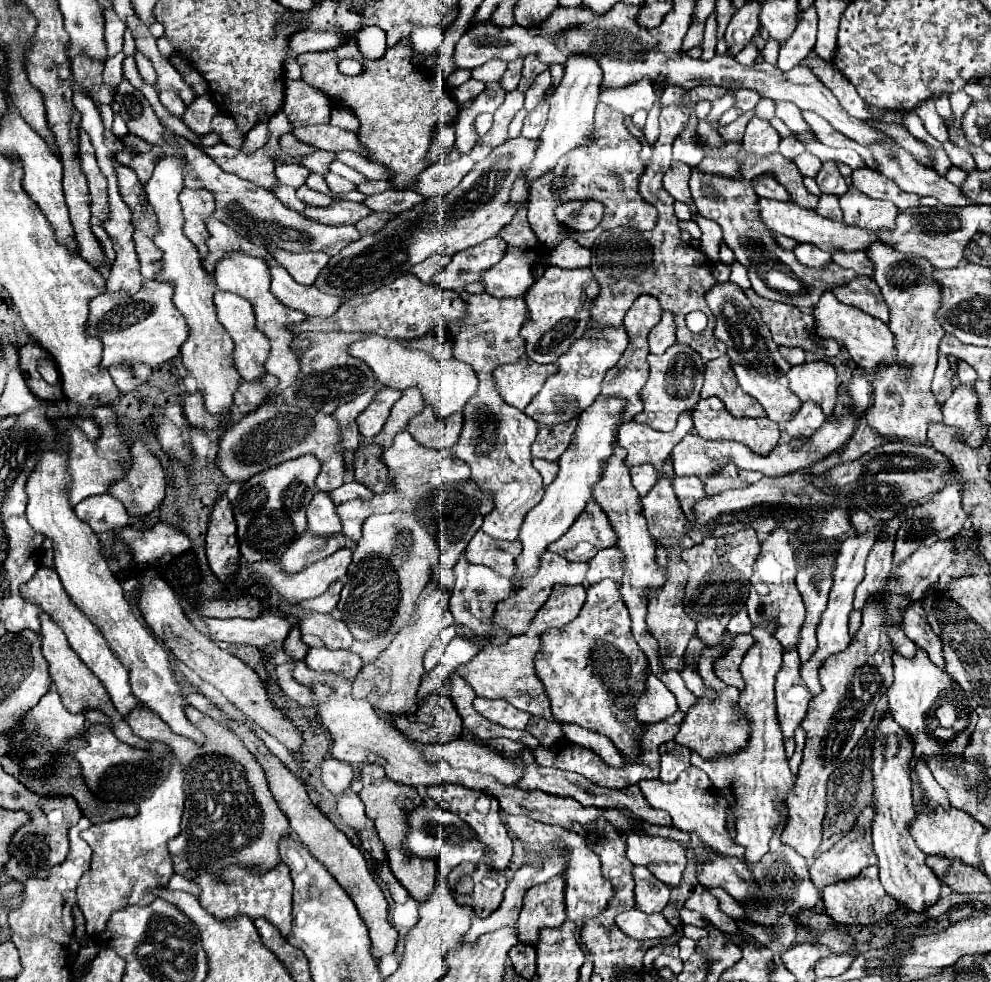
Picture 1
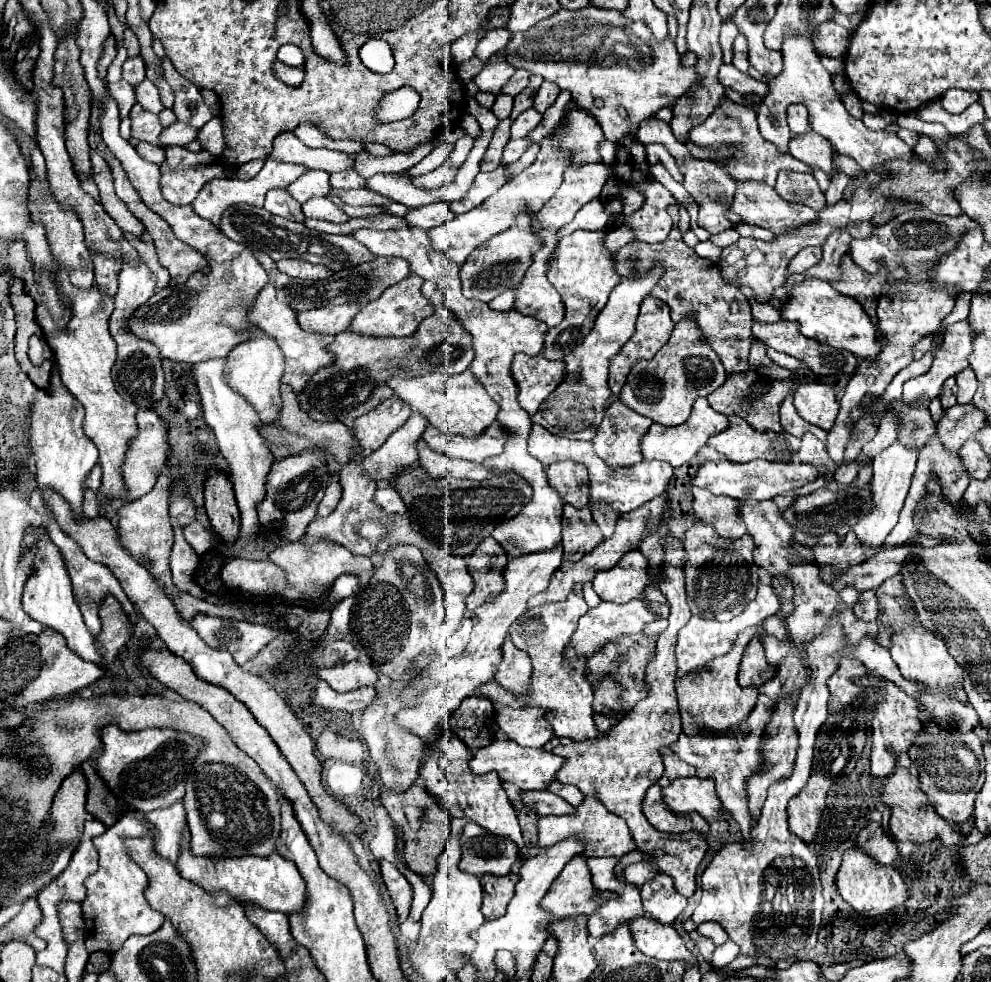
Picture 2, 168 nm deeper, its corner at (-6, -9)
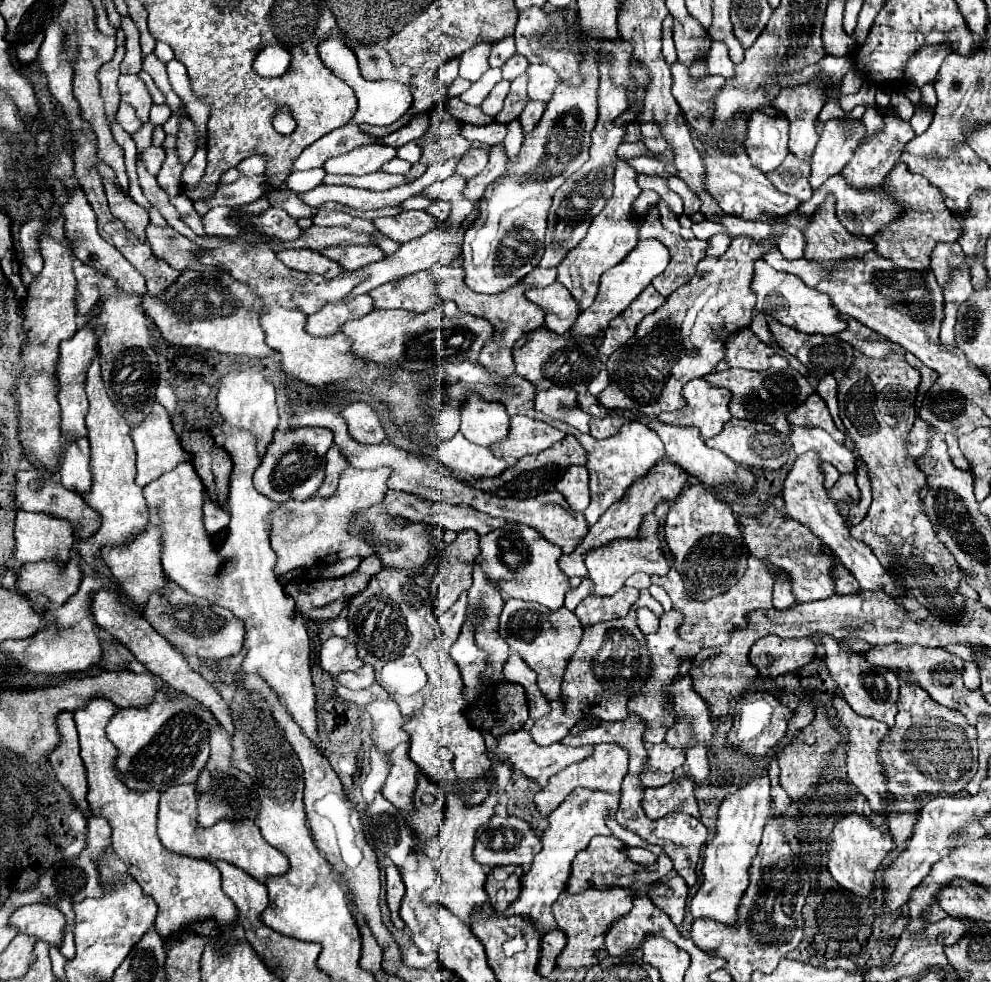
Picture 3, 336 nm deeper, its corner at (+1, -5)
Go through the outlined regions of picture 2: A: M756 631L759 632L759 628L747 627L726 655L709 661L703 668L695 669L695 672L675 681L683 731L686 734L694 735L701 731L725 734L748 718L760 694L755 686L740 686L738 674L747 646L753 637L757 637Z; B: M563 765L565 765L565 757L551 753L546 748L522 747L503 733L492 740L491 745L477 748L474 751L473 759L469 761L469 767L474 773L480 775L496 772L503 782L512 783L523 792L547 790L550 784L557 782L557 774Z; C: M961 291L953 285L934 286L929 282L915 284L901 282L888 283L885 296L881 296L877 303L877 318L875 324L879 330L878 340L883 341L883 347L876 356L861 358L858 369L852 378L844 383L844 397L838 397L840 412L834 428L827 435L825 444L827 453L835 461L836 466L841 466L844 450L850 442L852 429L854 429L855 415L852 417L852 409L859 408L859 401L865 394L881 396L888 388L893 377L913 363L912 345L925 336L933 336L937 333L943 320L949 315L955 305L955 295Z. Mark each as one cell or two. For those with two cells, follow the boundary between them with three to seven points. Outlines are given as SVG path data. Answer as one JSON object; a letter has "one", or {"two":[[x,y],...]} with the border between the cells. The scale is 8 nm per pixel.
{"A":"one","B":"one","C":"one"}

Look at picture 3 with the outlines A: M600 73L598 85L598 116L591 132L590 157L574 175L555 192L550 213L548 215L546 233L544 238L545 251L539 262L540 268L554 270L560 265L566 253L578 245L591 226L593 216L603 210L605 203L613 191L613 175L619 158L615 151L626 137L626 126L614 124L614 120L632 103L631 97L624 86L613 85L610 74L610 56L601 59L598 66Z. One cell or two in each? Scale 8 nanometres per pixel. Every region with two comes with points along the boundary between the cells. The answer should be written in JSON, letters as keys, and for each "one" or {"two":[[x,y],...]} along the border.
{"A":"one"}

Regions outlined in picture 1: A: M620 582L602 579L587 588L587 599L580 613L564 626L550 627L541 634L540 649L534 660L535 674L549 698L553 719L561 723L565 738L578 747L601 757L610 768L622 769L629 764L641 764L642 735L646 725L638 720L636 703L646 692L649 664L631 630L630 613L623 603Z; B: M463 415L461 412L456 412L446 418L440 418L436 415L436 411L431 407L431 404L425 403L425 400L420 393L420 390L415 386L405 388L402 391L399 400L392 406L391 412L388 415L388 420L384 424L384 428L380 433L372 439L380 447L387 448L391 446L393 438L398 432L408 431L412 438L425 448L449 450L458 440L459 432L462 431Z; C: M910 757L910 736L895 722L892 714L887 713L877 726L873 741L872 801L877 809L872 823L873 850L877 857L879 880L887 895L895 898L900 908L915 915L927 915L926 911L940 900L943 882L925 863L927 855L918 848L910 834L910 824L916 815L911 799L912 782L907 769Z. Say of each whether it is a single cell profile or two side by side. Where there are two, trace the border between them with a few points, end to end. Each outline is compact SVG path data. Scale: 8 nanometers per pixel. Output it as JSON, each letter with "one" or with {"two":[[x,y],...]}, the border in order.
{"A":{"two":[[562,724],[564,722],[576,722],[584,728],[605,735],[626,762]]},"B":{"two":[[425,403],[420,411],[407,421],[406,430]]},"C":"one"}

